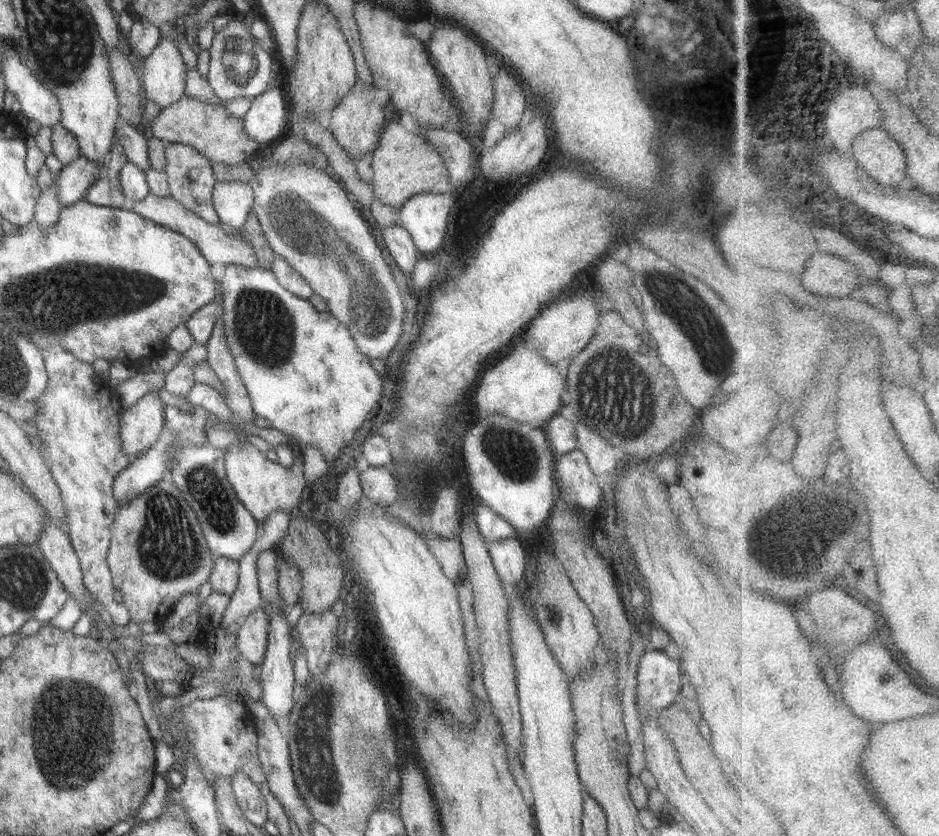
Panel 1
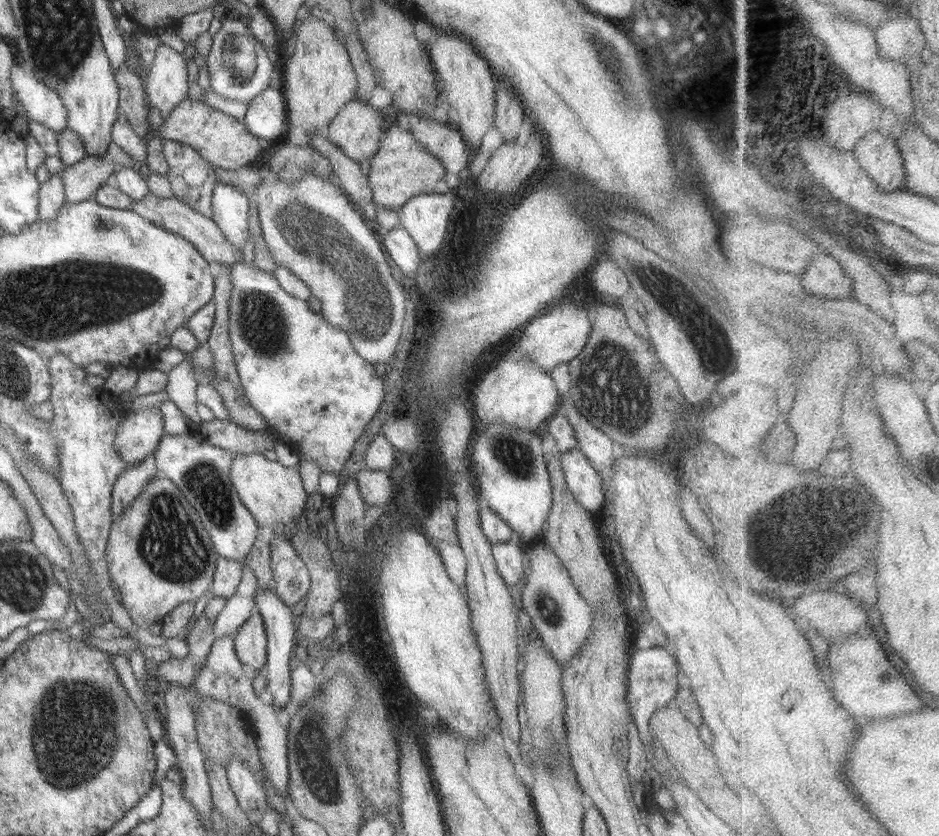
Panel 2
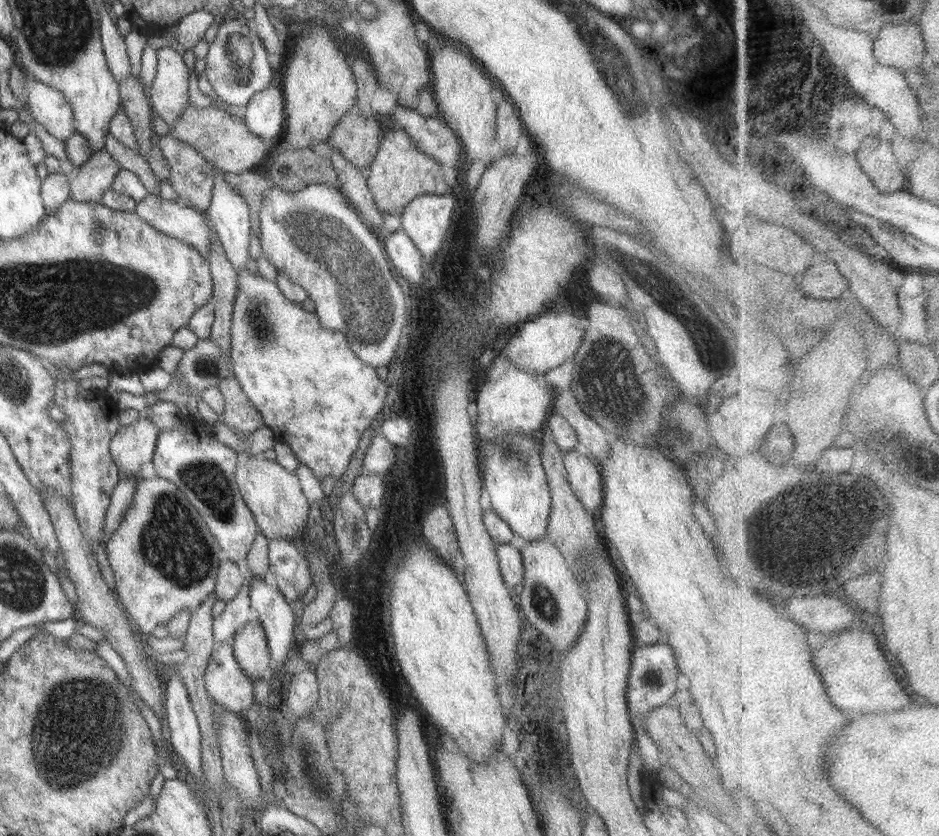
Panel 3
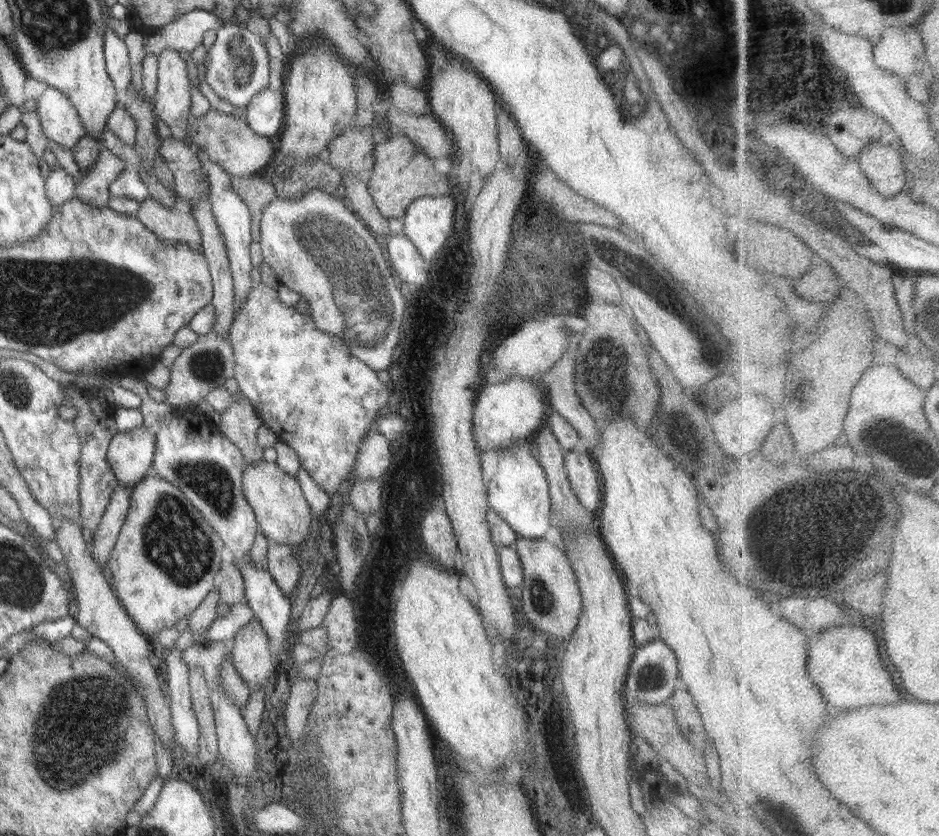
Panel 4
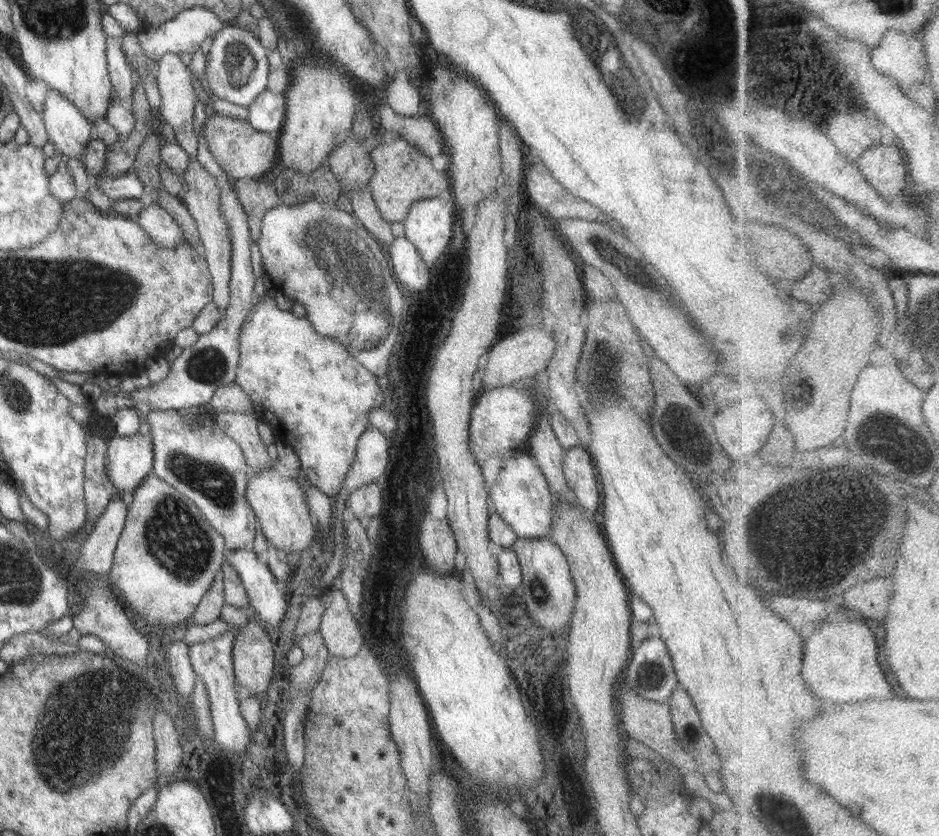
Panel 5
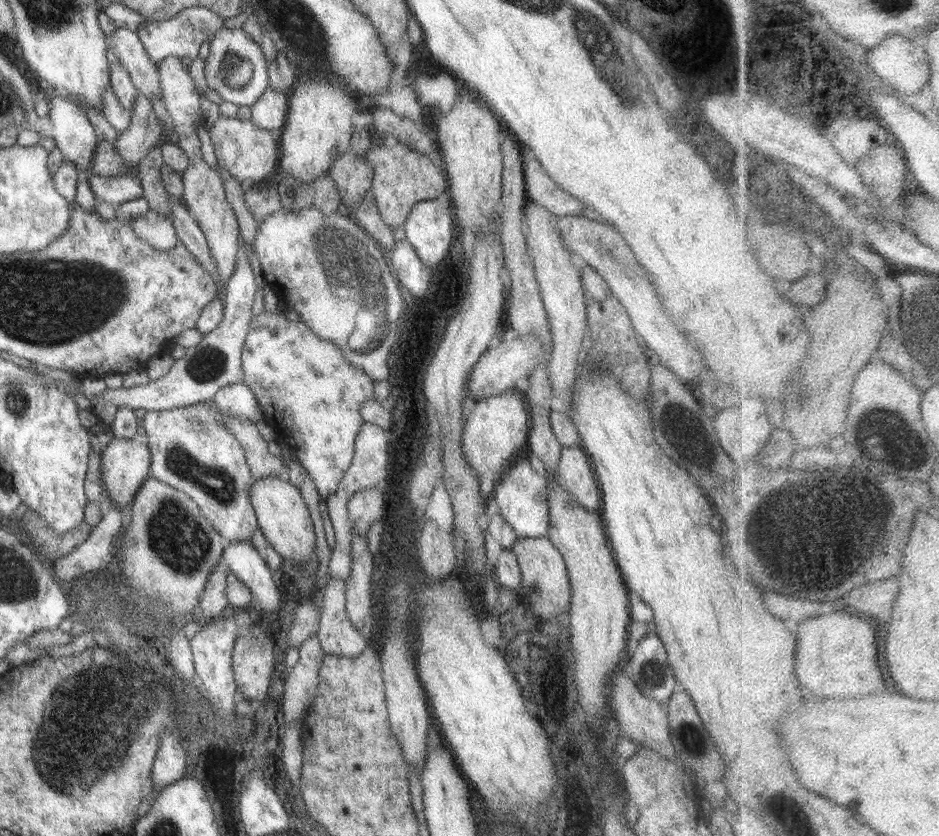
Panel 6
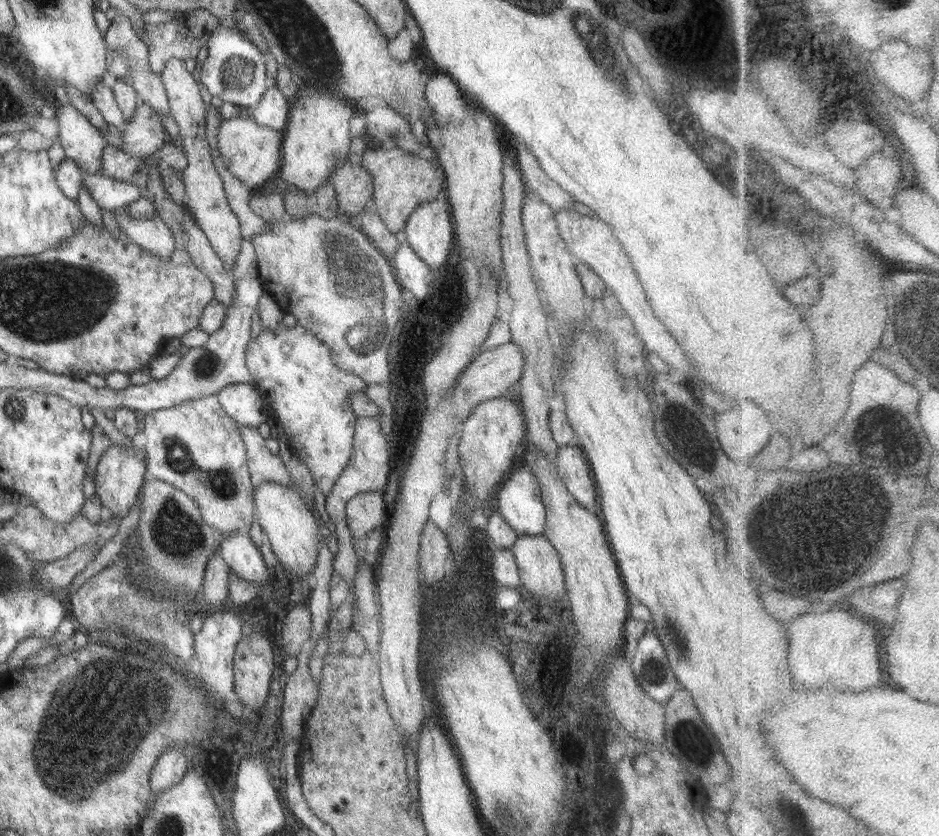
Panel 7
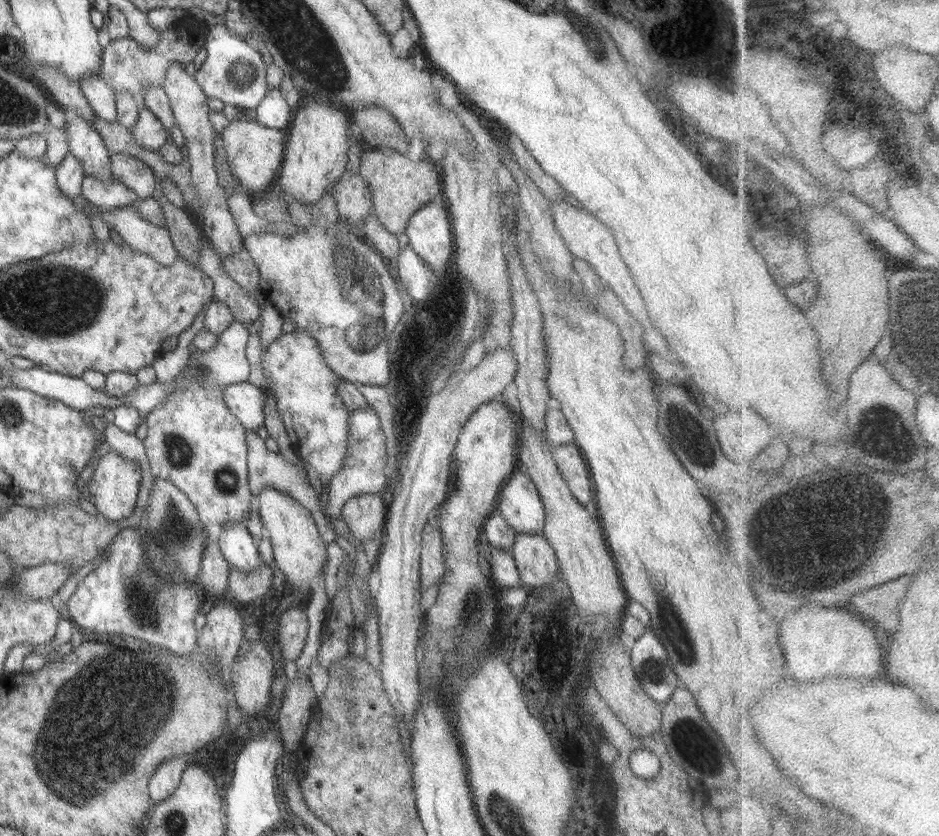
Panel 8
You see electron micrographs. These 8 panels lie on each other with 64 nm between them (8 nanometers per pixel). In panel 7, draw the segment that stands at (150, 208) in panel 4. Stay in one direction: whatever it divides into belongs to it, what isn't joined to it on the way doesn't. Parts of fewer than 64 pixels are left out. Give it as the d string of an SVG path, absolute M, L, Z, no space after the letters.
M117 212L116 220L123 234L135 244L148 249L160 259L168 260L178 244L172 229L164 223L158 214L150 219L140 219L130 216L128 212Z

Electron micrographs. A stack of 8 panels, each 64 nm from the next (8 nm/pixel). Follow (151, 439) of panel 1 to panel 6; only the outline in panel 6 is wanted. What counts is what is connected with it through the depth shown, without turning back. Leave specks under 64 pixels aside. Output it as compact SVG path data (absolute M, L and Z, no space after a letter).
M114 438L101 452L101 478L107 496L114 506L123 508L133 502L136 492L141 488L144 479L150 475L151 453L147 444L140 444L134 439Z

